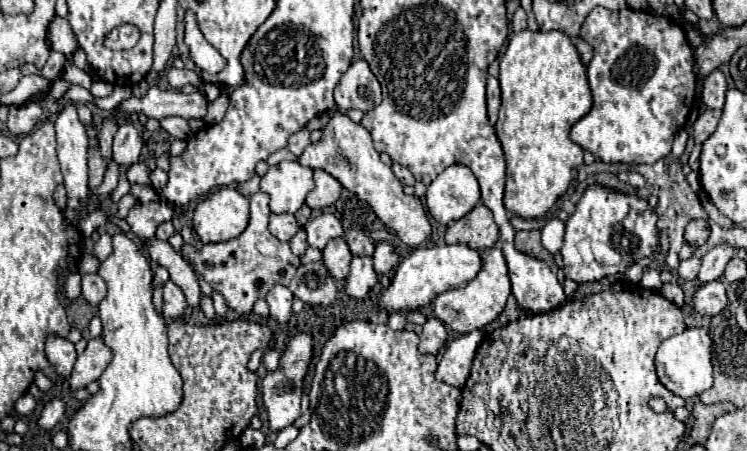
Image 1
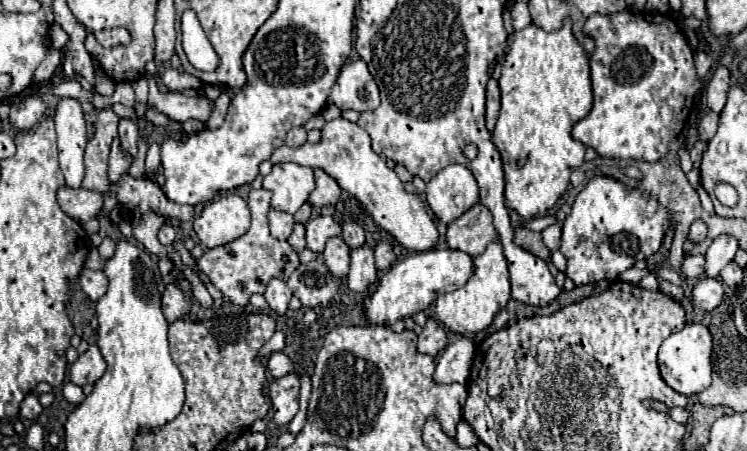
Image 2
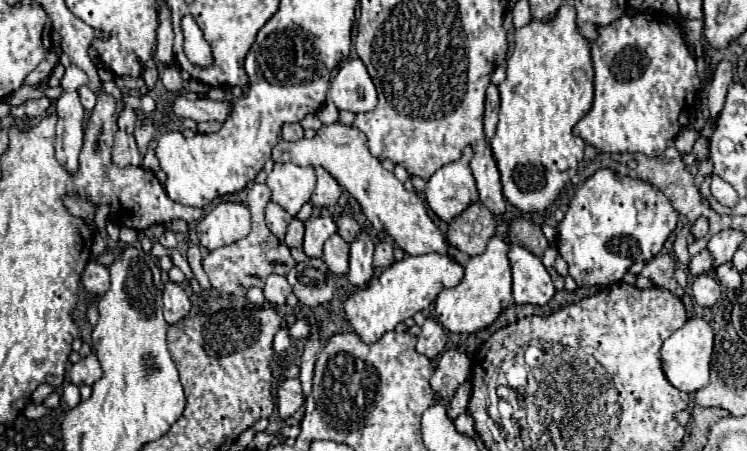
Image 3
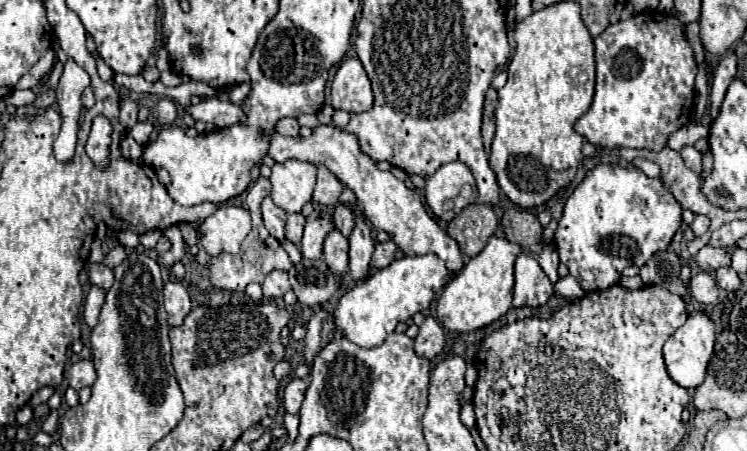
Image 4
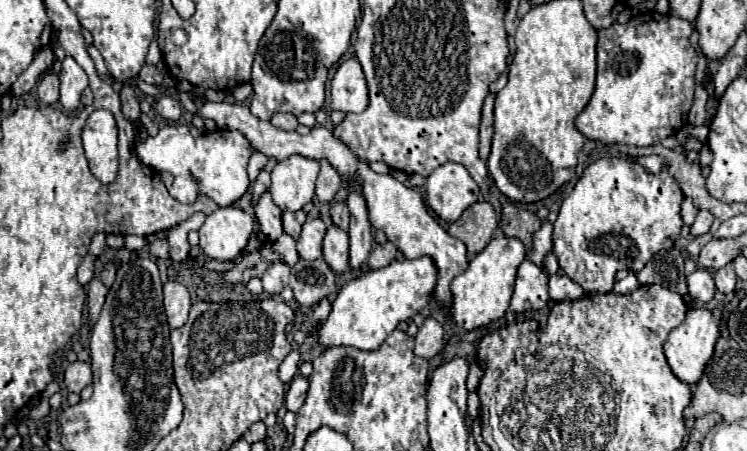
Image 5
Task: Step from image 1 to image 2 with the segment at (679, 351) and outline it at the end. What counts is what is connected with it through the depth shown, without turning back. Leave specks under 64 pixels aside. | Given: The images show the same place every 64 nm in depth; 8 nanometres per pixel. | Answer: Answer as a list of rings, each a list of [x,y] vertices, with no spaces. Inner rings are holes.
[[[686,324],[680,332],[670,334],[658,350],[658,368],[662,380],[684,396],[694,396],[712,382],[712,334],[702,324]]]

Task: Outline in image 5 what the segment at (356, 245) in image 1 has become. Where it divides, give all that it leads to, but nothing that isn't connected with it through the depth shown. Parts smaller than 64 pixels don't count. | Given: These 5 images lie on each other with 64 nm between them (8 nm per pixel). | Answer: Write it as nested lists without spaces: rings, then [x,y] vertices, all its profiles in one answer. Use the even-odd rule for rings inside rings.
[[[332,202],[330,206],[330,214],[332,214],[332,220],[338,228],[342,228],[344,232],[348,232],[348,224],[350,224],[350,212],[348,212],[348,206],[344,202]]]

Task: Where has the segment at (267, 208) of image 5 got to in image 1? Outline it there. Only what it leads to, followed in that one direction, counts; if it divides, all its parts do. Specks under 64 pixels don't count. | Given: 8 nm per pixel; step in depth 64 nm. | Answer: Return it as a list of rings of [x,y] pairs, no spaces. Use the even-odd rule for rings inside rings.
[[[270,214],[270,232],[280,240],[288,242],[300,230],[294,214]]]

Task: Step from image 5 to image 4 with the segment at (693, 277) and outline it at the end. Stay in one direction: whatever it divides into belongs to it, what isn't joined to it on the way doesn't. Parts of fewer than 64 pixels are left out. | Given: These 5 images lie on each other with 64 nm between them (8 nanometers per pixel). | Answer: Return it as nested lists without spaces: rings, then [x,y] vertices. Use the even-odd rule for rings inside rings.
[[[696,272],[690,278],[688,288],[700,304],[714,304],[718,298],[718,284],[708,272]]]

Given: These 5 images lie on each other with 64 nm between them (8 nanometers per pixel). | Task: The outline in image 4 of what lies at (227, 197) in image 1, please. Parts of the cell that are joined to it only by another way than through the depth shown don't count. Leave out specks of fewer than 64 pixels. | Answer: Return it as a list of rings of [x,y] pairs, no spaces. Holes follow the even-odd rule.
[[[220,204],[218,210],[208,216],[200,226],[198,226],[198,238],[200,238],[200,244],[204,246],[204,250],[210,254],[210,256],[216,256],[220,252],[230,252],[230,254],[236,254],[240,250],[240,244],[242,240],[248,236],[250,232],[250,212],[242,206],[232,206],[232,204]]]

